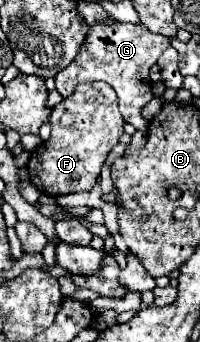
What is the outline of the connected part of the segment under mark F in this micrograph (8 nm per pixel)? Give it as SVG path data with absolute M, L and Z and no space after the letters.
M82 83L76 87L72 97L64 99L52 109L50 115L52 135L48 141L38 145L26 165L28 179L50 197L90 191L106 163L112 147L124 133L124 119L118 111L118 97L110 85L104 83Z

